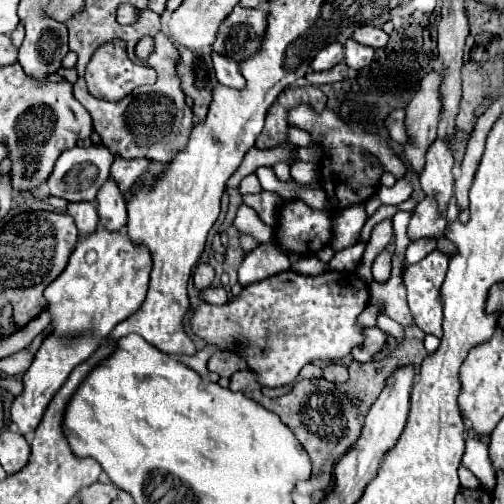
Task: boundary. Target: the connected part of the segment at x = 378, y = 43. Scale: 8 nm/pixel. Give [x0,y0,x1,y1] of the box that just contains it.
[353,25,389,49]

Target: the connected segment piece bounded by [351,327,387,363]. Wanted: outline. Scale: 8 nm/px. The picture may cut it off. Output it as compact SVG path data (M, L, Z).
M377 327L365 329L363 335L365 335L363 343L361 343L359 347L353 347L353 351L351 351L353 359L357 359L357 361L361 361L361 363L369 361L369 359L383 347L383 343L385 343L385 339L387 339L387 335L385 335L381 329L377 329Z

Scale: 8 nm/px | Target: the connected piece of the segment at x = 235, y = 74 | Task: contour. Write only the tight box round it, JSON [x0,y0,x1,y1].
[211,55,245,89]

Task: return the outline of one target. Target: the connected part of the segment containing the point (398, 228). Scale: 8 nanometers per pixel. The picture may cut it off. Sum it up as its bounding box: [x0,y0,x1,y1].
[393,211,409,251]

